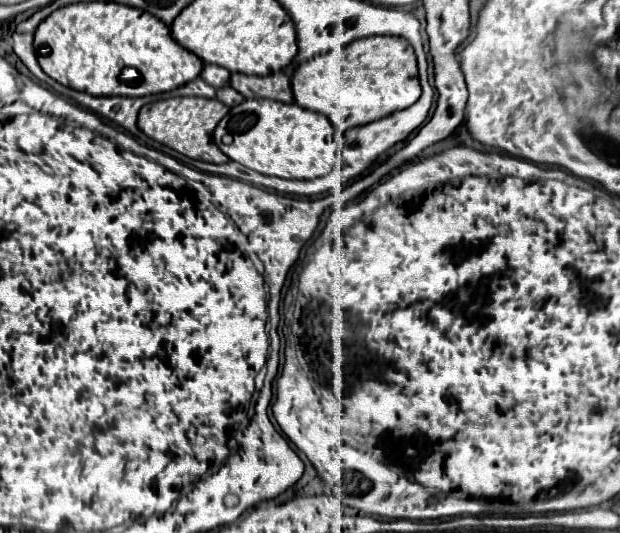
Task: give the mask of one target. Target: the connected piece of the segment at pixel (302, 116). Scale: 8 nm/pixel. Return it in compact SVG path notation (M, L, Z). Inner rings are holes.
M266 98L244 100L244 104L230 108L214 130L214 142L230 160L246 168L294 180L312 180L328 174L338 154L334 128L326 116L304 110L298 104L282 104Z

